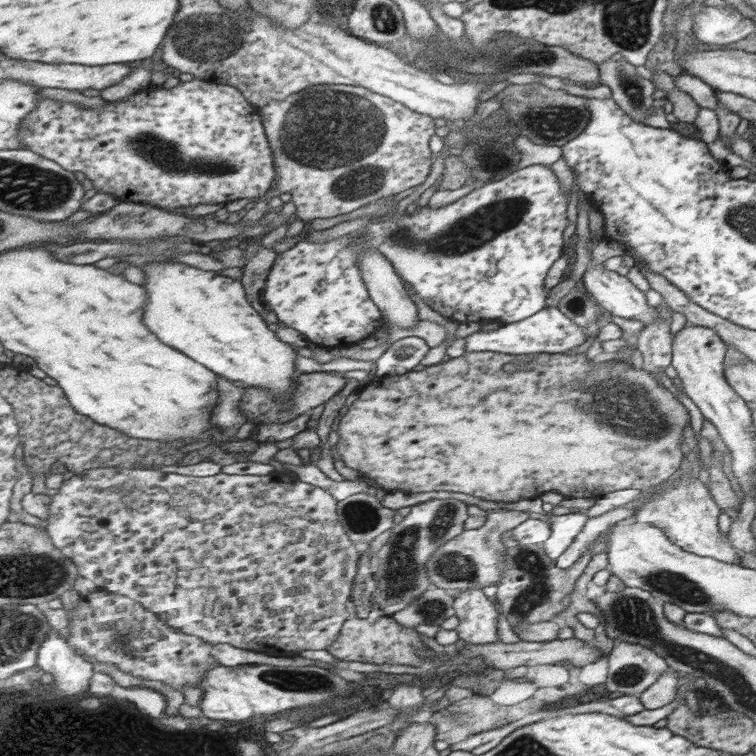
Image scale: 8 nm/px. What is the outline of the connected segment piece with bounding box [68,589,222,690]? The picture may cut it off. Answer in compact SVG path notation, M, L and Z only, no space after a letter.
M106 590L83 597L78 610L69 614L72 626L68 640L86 660L90 657L91 661L114 664L125 674L142 676L150 682L164 680L178 690L188 685L199 686L210 669L222 665L212 654L213 646L208 646L204 638L192 638L176 630L176 626L164 622L160 614L146 610L136 598Z

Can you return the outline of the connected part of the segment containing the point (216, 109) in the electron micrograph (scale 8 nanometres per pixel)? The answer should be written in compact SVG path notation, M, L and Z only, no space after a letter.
M195 76L189 82L181 83L174 88L158 88L159 86L150 85L138 94L132 94L124 100L109 102L101 109L94 109L83 106L82 104L72 104L64 100L54 100L54 98L44 98L34 112L31 112L23 122L19 130L21 140L27 143L27 149L37 152L49 159L59 162L64 168L72 172L84 172L98 192L107 192L117 196L120 200L131 203L143 203L158 206L160 209L178 210L187 206L198 206L198 204L225 204L242 200L242 198L264 198L270 197L274 180L277 177L275 165L275 150L272 148L267 127L263 121L262 109L252 101L249 101L238 90L237 86L225 85L224 83L208 82Z

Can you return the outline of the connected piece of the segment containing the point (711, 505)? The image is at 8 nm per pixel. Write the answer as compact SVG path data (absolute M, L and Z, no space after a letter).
M687 472L681 476L678 488L656 493L651 499L644 501L639 507L636 507L633 515L636 522L644 522L652 526L660 527L664 531L664 534L667 534L670 542L675 543L682 550L700 555L701 557L715 558L727 563L738 563L742 566L741 560L739 559L739 550L735 549L728 542L727 538L720 534L718 529L718 514L720 514L720 510L718 510L716 502L712 500L712 496L708 494L708 488L700 482L700 478L696 478L694 474Z

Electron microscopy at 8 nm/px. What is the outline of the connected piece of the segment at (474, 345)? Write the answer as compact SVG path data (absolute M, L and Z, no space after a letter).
M544 308L540 313L520 322L506 324L488 330L476 332L465 338L467 352L498 352L506 355L526 356L534 354L562 354L573 348L578 348L586 342L584 328L567 318L558 308Z

